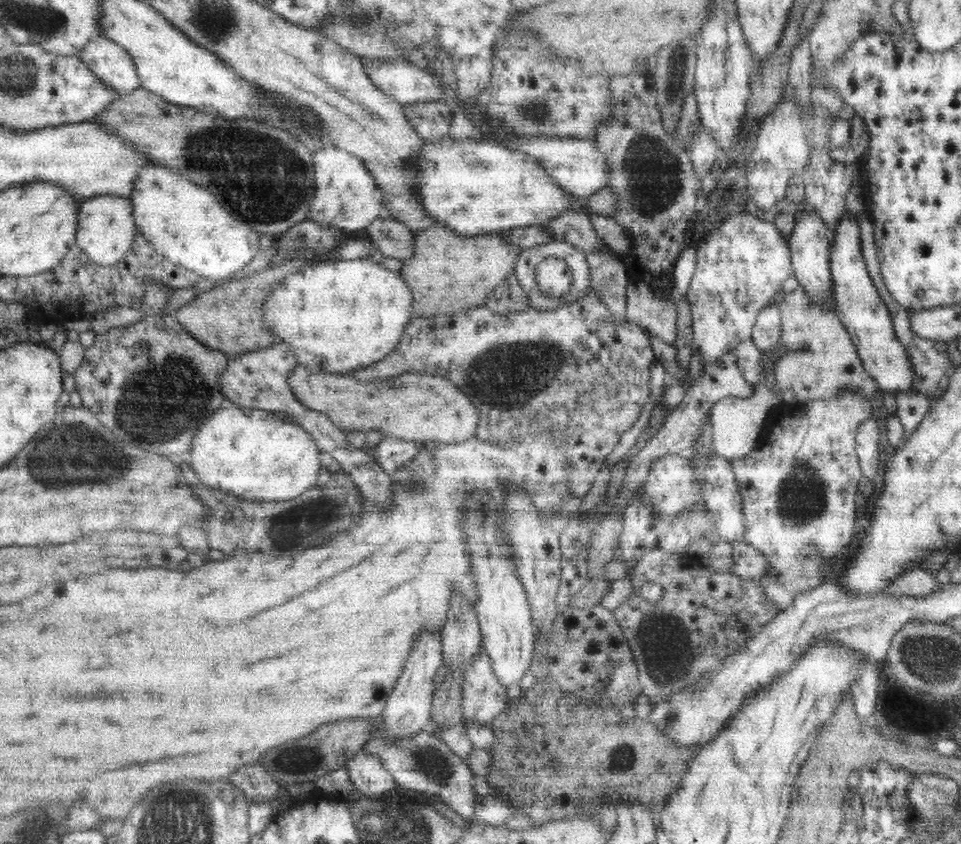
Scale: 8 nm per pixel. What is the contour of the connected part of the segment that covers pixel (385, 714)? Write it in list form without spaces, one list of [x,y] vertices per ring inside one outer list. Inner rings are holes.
[[[430,631],[422,632],[414,646],[408,660],[405,662],[400,678],[398,678],[394,688],[387,697],[386,708],[383,709],[380,721],[382,721],[382,739],[394,739],[397,741],[402,737],[413,737],[423,734],[430,725],[431,702],[436,683],[434,676],[436,670],[443,666],[443,647],[440,633]]]

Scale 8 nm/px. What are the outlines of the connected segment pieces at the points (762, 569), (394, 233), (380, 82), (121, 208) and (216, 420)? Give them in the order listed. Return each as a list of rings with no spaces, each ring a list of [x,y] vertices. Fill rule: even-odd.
[[[743,541],[730,542],[733,546],[732,559],[734,564],[730,573],[742,580],[760,580],[767,575],[768,561],[760,552]]]
[[[384,215],[366,227],[366,234],[384,257],[405,260],[414,254],[415,235],[404,222]]]
[[[408,60],[388,61],[384,64],[368,62],[366,73],[372,84],[394,102],[406,106],[442,101],[442,76],[434,77],[426,69],[414,67]]]
[[[100,195],[80,200],[75,246],[87,257],[102,266],[116,264],[131,249],[137,233],[132,203],[128,198]]]
[[[232,406],[218,408],[199,425],[186,458],[202,484],[244,500],[264,502],[296,499],[312,488],[321,469],[321,452],[312,436],[298,423],[284,421],[279,414],[256,407]]]

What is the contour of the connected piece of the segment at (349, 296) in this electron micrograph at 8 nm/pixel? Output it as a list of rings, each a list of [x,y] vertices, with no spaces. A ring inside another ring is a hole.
[[[370,259],[356,260],[326,260],[326,262],[308,263],[298,272],[287,276],[278,286],[268,295],[266,299],[263,324],[273,332],[274,339],[285,342],[289,349],[294,353],[299,365],[307,366],[312,372],[324,372],[326,374],[348,375],[352,370],[360,370],[366,366],[382,360],[386,355],[392,353],[396,348],[401,336],[404,334],[406,325],[413,317],[413,294],[408,288],[406,281],[400,272],[388,270],[381,263],[373,263]]]

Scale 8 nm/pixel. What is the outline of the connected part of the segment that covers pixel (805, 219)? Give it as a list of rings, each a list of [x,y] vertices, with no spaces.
[[[806,205],[799,206],[795,214],[796,220],[790,238],[787,239],[791,250],[793,275],[804,287],[804,291],[812,297],[816,305],[832,301],[833,280],[830,272],[831,234],[822,217],[815,210],[808,210]]]

